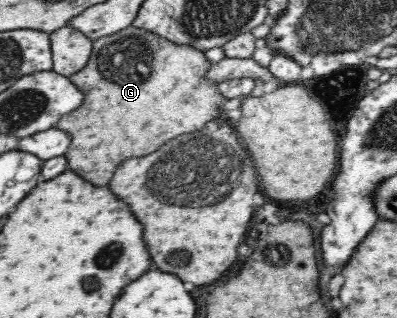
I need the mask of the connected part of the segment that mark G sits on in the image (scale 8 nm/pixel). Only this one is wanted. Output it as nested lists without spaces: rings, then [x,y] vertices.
[[[133,25],[95,39],[88,63],[69,77],[83,93],[82,105],[67,113],[55,126],[71,135],[72,143],[65,153],[70,169],[94,185],[108,185],[114,169],[124,159],[154,153],[175,137],[202,131],[208,121],[218,121],[223,109],[220,103],[225,97],[220,93],[220,83],[207,78],[213,65],[204,51],[191,45],[178,45],[158,33]]]

